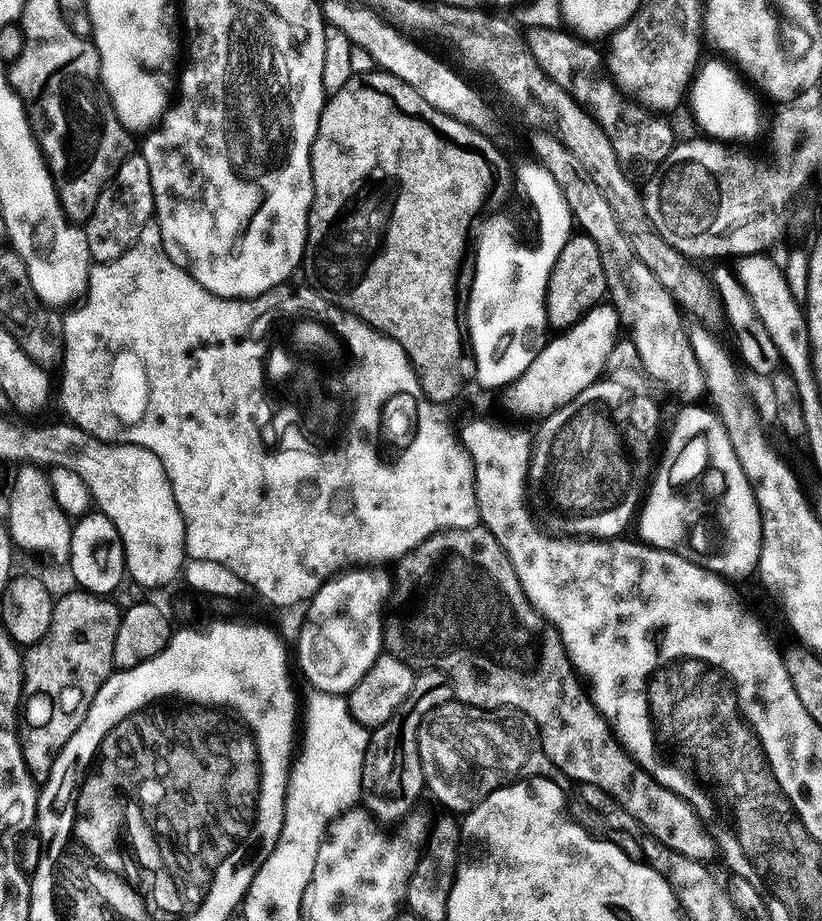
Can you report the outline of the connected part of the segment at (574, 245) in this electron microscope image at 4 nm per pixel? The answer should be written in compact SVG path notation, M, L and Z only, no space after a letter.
M574 234L566 242L566 246L562 246L562 254L558 254L558 262L554 262L554 270L550 274L546 290L549 325L553 329L563 330L576 324L591 308L595 308L605 299L607 290L606 274L602 270L598 246L594 246L588 236Z

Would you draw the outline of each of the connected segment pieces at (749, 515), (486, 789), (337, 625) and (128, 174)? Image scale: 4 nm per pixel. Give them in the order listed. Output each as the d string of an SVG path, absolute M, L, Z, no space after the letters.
M684 406L680 413L676 416L676 421L672 424L672 433L668 436L668 445L664 448L664 457L659 457L658 467L655 469L654 475L650 480L650 487L647 489L646 495L642 500L642 507L638 512L638 524L640 520L639 539L643 543L652 545L653 548L661 548L662 550L670 550L674 554L678 554L682 558L686 558L690 562L694 562L698 566L702 566L708 572L714 572L718 576L725 578L733 578L732 576L748 576L757 571L760 562L760 549L764 542L762 538L762 524L760 522L760 511L756 505L756 499L753 494L753 484L746 478L746 474L742 474L742 465L738 463L738 454L734 454L734 446L730 446L730 434L726 434L726 426L722 426L720 417L716 415L711 407L692 408L696 406Z
M449 702L438 706L434 710L430 710L430 714L426 714L422 718L422 722L415 727L416 730L416 750L420 756L420 765L424 768L424 778L429 789L433 788L432 796L440 804L445 804L447 811L452 814L463 814L469 812L479 800L484 800L494 790L498 790L507 784L513 784L519 780L529 780L532 776L547 776L549 778L557 775L556 767L552 761L549 749L543 740L540 739L540 731L536 729L536 723L523 714L497 714L492 710L483 708L471 708L469 704L461 704L459 702Z
M352 566L341 570L321 584L319 590L307 601L308 613L300 628L300 637L294 644L294 656L300 659L300 668L311 687L317 692L329 692L344 696L362 680L382 654L384 642L384 618L394 587L393 577L384 566Z
M130 154L117 166L112 179L105 184L94 202L94 210L83 221L89 257L97 264L109 264L126 250L139 244L142 230L154 216L154 190L150 186L150 170L142 154Z

